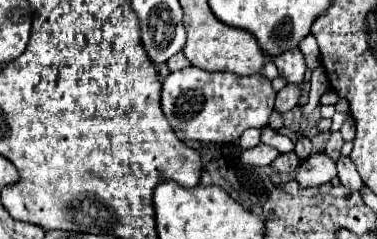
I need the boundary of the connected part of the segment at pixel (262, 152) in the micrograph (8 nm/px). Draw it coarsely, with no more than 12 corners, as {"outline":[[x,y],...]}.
{"outline":[[267,144],[243,150],[241,162],[269,166],[279,152]]}

